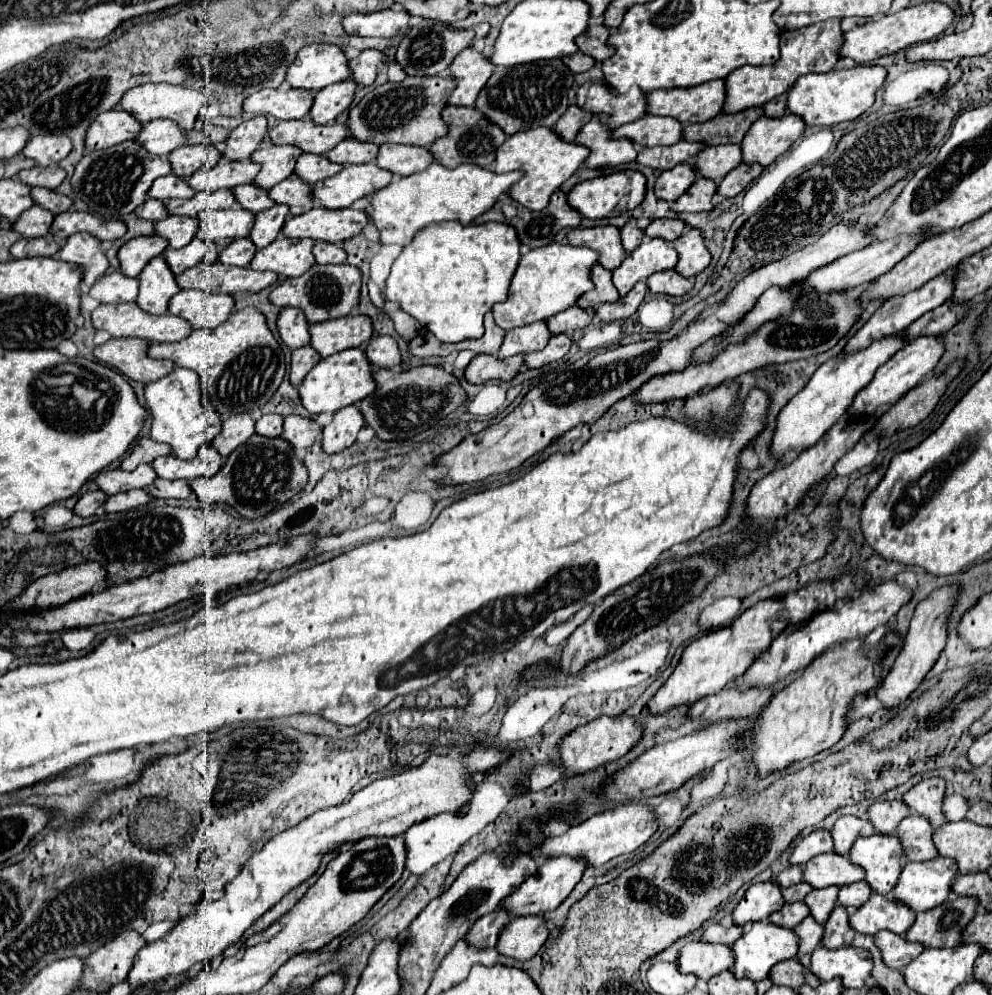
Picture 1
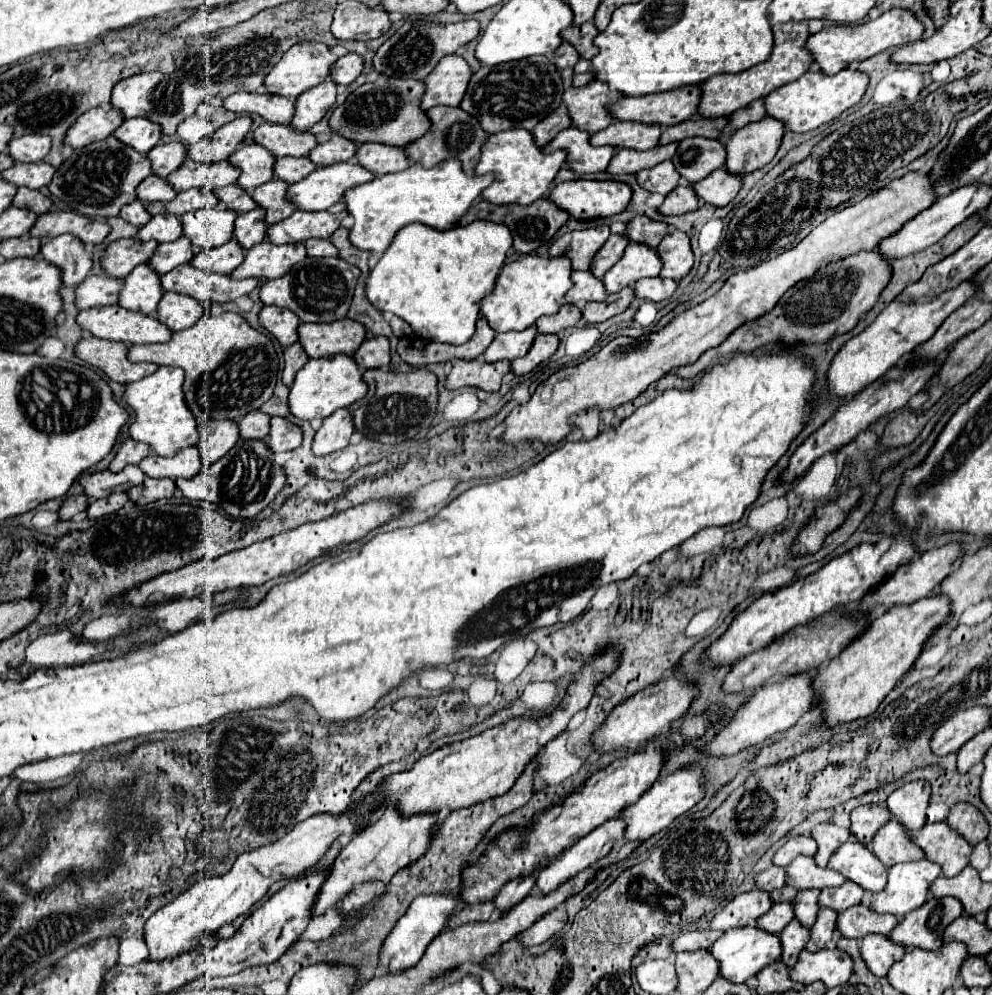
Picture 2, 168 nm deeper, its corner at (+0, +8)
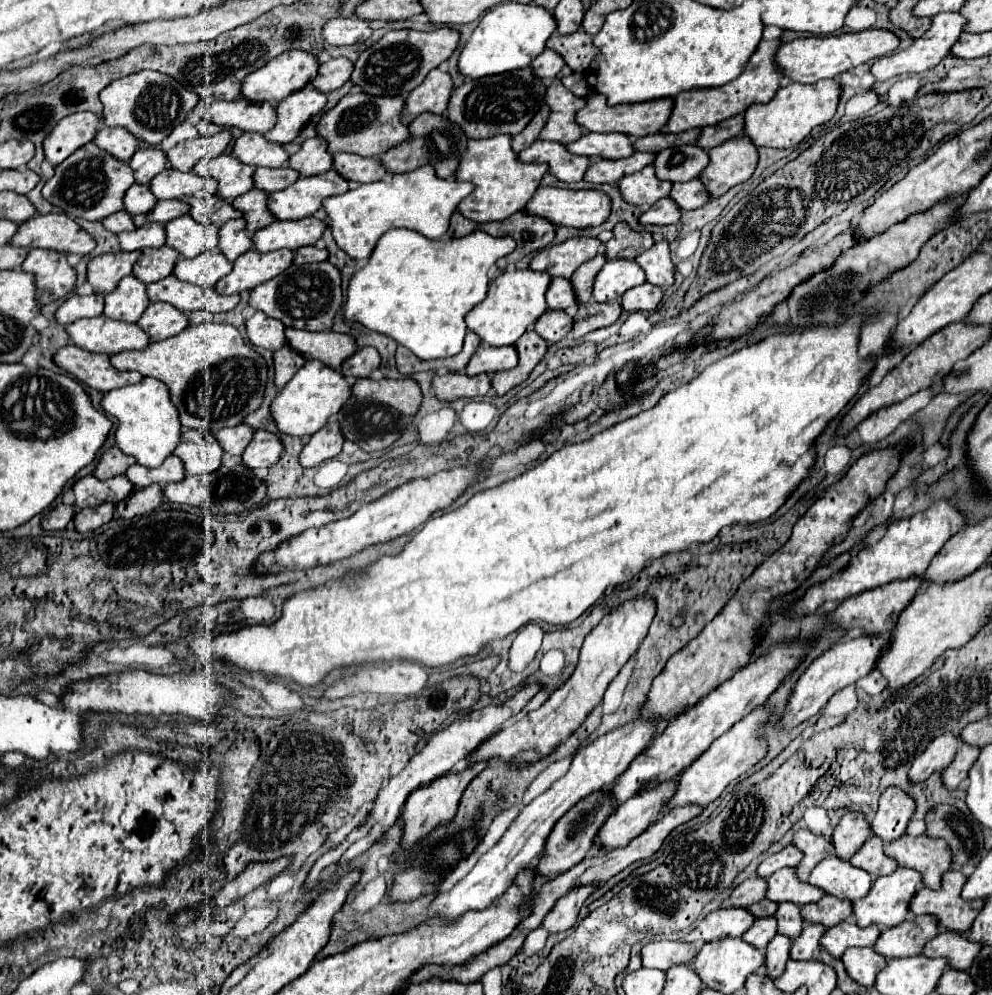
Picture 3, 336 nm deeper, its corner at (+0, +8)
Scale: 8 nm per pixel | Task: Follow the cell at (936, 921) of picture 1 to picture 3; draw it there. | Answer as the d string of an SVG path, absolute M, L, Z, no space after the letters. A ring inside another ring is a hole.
M918 915L912 921L902 921L892 929L884 929L874 945L874 951L886 961L904 959L920 955L926 941L938 935L938 925L934 917Z

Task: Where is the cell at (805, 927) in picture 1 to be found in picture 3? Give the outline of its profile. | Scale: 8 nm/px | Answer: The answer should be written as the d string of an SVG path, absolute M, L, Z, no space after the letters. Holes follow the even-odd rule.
M776 935L768 945L766 945L766 975L770 979L780 977L780 973L784 971L784 965L788 961L788 949L792 945L792 939L784 937L784 935Z

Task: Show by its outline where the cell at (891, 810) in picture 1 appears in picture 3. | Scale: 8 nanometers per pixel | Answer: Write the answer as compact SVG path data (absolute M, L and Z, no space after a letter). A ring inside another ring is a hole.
M848 811L832 833L834 855L848 861L870 835L872 833L868 829L868 823L864 821L864 815L858 811Z

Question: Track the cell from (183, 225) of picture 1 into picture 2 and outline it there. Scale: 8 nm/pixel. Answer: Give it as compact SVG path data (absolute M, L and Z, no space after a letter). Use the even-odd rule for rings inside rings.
M172 213L154 215L144 227L140 227L140 233L138 233L140 241L156 239L158 243L176 241L178 237L182 237L182 223L180 223L180 217Z

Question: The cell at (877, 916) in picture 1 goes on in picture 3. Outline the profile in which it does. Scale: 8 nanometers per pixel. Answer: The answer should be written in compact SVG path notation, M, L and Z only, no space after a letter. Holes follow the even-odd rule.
M842 921L840 925L826 931L820 939L822 951L826 951L830 957L840 957L848 947L870 947L876 943L876 937L880 935L878 927L872 929L860 929L854 921Z

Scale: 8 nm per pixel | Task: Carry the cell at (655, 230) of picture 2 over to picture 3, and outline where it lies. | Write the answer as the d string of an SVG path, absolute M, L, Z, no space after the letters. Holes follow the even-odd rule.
M618 223L612 229L612 233L614 237L604 247L604 257L608 261L610 259L634 259L654 245L652 235L648 231L642 231L642 233L632 231L626 223Z

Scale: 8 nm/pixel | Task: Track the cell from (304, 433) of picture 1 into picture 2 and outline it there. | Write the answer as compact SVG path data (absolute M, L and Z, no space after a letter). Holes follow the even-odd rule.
M272 417L270 421L270 435L266 439L266 445L274 451L292 451L300 447L302 443L302 427L290 423L284 417Z

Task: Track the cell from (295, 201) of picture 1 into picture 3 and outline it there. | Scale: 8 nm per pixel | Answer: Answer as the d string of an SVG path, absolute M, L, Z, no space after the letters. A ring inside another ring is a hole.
M250 189L248 193L236 197L232 201L232 207L242 211L242 217L246 221L246 231L254 233L266 225L270 225L272 221L276 221L272 217L272 213L268 213L268 207L264 205L268 193L258 193L258 189Z

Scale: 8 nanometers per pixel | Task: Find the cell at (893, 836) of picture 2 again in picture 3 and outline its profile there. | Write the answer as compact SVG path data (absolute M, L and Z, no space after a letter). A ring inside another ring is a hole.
M870 837L850 859L850 863L858 869L864 869L872 877L882 877L896 871L896 863L890 857L884 857L882 841L878 837Z

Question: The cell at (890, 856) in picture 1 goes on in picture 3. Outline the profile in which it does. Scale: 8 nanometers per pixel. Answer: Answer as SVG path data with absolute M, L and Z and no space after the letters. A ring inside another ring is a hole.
M830 855L812 869L808 883L828 895L854 901L868 893L872 877L868 877L862 869L852 869L848 861L840 861L836 855Z

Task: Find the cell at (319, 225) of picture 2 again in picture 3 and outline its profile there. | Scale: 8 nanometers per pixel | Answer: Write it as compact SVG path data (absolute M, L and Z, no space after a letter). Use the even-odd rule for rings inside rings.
M306 217L298 221L274 221L268 227L252 233L252 243L258 253L270 253L278 249L296 251L304 245L316 245L324 233L324 223Z

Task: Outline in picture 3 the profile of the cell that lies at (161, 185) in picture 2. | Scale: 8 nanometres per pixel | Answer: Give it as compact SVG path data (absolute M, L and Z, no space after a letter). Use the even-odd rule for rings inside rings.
M132 185L124 193L124 211L132 217L140 213L148 213L154 205L156 205L156 197L148 193L148 185Z

